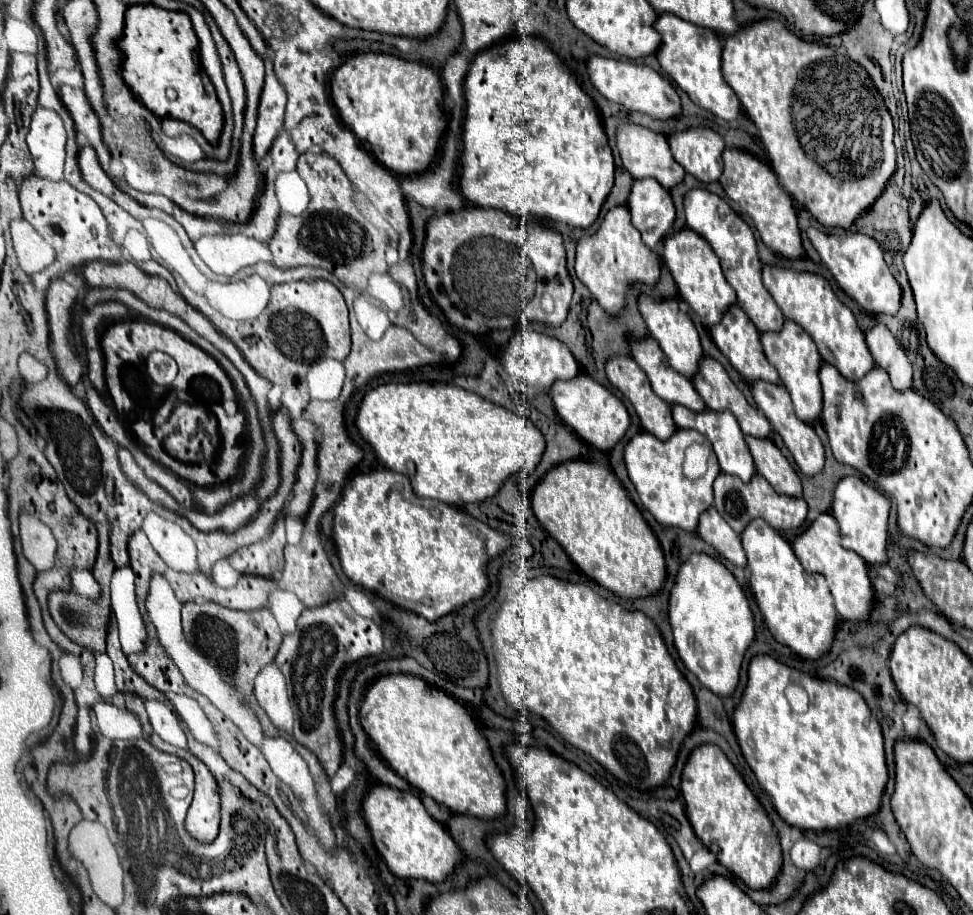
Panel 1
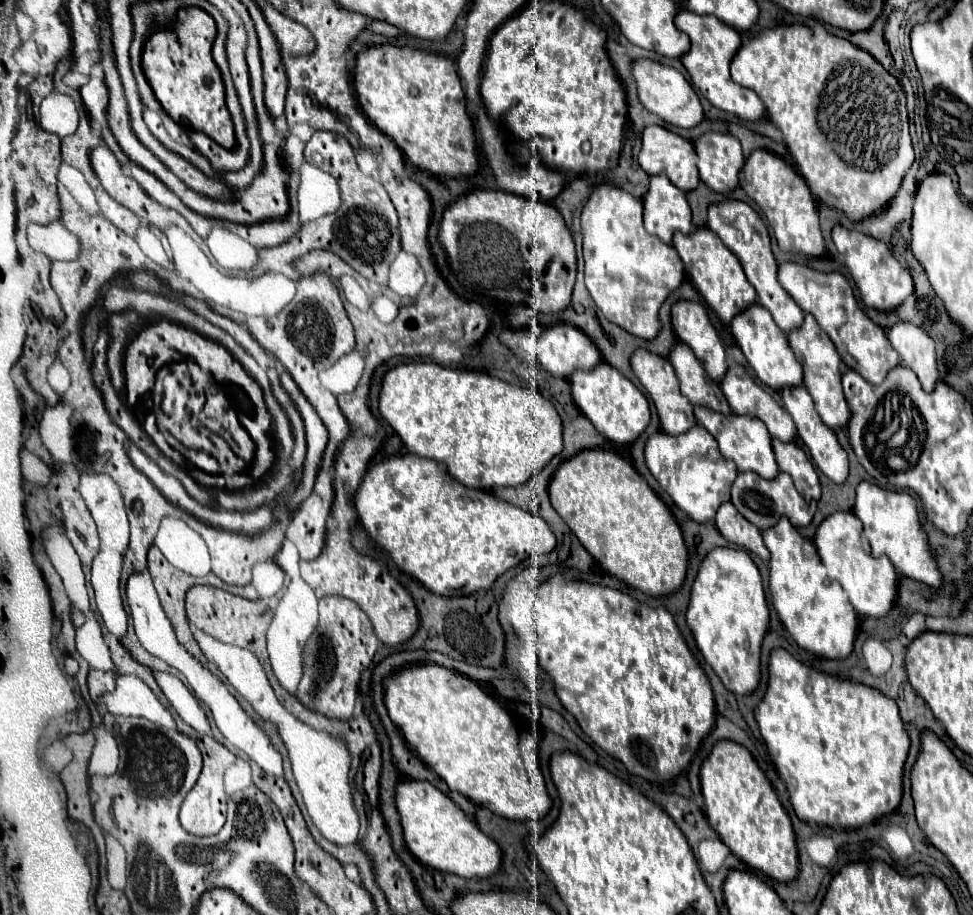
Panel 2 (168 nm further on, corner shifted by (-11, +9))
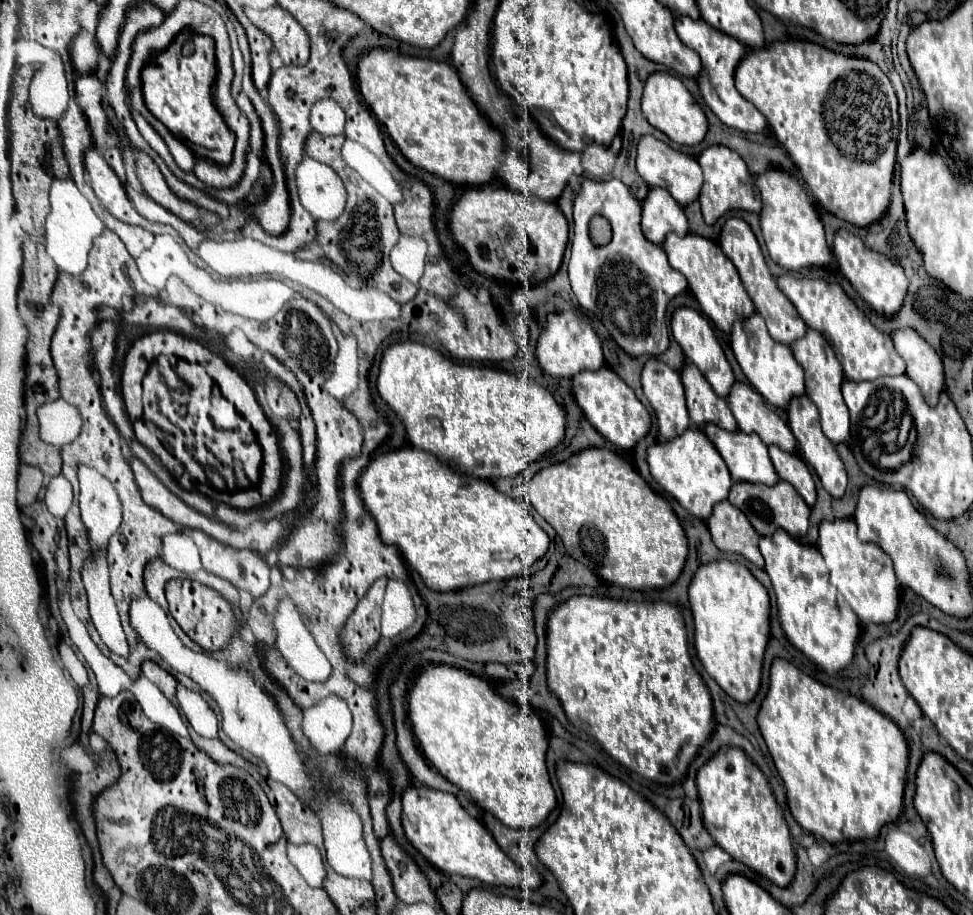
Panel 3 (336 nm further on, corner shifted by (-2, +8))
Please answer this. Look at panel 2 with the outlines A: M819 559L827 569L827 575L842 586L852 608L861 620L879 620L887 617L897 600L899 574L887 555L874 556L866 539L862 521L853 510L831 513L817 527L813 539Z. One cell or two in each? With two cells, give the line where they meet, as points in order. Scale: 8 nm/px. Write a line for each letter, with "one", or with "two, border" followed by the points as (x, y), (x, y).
A: one

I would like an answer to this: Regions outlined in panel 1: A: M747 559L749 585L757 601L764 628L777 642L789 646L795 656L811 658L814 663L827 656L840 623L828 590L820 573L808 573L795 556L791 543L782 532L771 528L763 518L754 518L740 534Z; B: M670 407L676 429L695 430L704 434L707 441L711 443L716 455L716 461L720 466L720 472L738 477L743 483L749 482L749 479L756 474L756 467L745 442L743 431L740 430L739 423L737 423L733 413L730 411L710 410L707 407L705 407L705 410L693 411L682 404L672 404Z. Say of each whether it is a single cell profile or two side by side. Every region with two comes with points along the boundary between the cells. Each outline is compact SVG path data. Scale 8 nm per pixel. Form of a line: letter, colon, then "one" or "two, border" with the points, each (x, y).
A: one
B: one

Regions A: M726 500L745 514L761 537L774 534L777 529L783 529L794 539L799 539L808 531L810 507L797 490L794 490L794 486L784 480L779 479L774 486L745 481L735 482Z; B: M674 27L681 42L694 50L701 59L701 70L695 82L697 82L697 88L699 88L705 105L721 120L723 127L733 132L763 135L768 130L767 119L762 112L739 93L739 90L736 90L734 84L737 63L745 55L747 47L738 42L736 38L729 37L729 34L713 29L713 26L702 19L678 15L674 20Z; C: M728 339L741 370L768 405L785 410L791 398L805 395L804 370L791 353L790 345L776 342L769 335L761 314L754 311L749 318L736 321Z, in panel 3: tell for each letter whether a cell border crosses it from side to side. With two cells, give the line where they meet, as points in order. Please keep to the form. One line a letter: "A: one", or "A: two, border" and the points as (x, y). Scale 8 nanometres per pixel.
A: one
B: one
C: one

